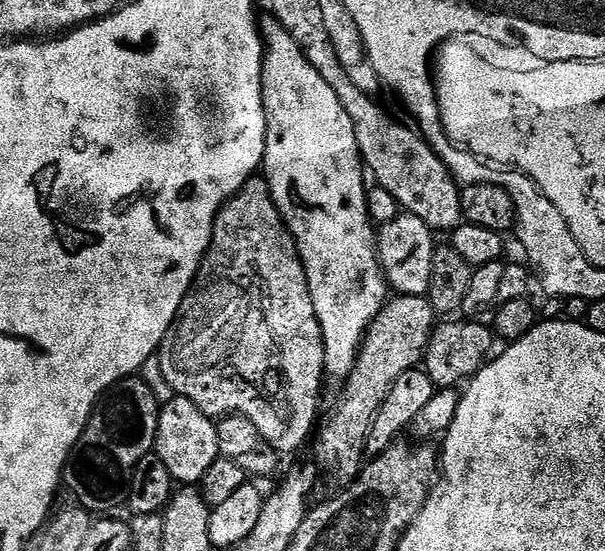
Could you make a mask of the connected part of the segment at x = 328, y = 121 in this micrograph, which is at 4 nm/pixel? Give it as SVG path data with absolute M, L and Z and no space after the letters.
M274 18L262 19L259 27L265 46L265 57L263 58L263 70L261 71L261 85L263 86L263 106L267 118L267 134L265 135L265 162L263 165L263 178L269 184L273 195L275 206L281 211L281 219L285 221L285 227L289 229L293 239L297 241L297 253L303 262L303 270L307 276L307 286L311 290L311 302L315 306L315 318L319 318L321 337L324 340L324 366L328 377L344 380L353 369L357 360L357 352L361 341L365 339L365 331L371 326L371 322L378 316L387 303L387 281L385 273L381 271L381 259L377 257L377 232L372 220L369 219L369 198L367 195L367 169L361 159L359 142L355 138L355 126L343 110L343 102L335 95L335 90L327 82L323 82L323 74L311 66L291 33Z

